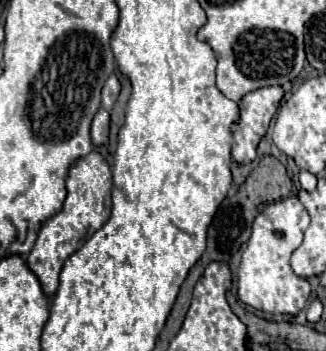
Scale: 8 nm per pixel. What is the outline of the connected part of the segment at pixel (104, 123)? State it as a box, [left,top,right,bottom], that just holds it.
[92,108,110,146]

